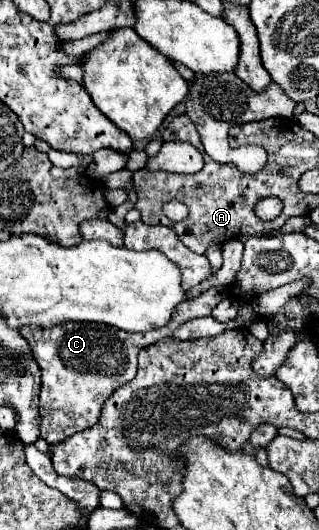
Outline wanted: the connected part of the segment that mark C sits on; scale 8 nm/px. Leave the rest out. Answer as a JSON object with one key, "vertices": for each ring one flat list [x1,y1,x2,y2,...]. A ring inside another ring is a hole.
{"vertices":[[211,287,199,297,189,299,179,305,169,327,149,331,149,333,131,333,95,323,61,323,59,327,21,327,21,335,27,339,33,359,41,367,41,393,39,393,39,415,41,415,41,437,47,443,61,443,63,439,93,427,101,417,101,407,109,395,131,381,137,373,137,353,143,347,165,339,181,323,193,317,211,315,213,307,227,297,223,289]]}

